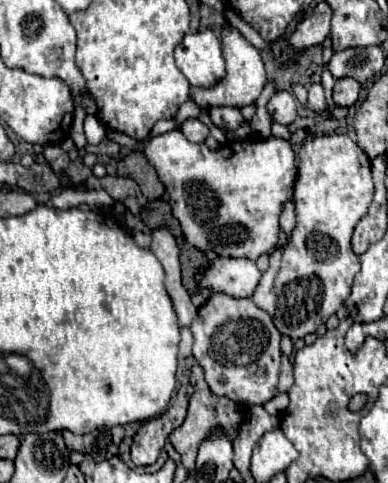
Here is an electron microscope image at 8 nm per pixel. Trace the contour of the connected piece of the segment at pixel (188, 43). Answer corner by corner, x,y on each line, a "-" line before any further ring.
211,29
185,35
175,49
175,63
193,87
213,87
227,75
221,41

